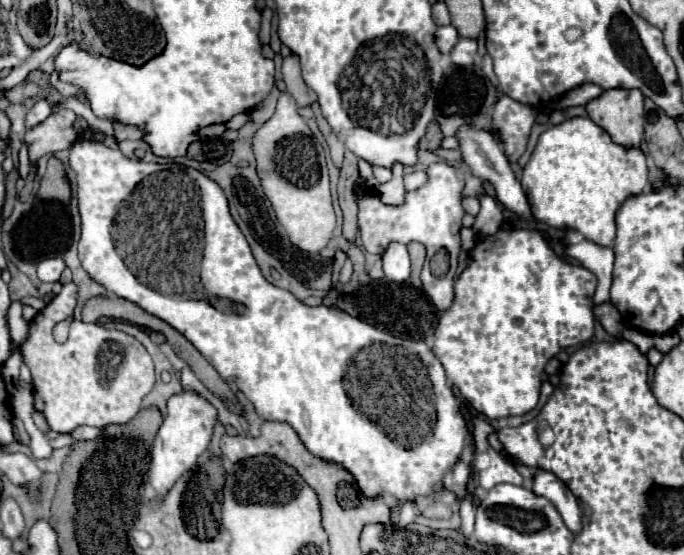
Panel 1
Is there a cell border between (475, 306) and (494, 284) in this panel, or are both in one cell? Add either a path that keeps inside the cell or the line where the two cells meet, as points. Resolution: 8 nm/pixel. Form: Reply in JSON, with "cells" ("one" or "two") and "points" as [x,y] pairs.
{"cells":"one","points":[[485,295]]}

